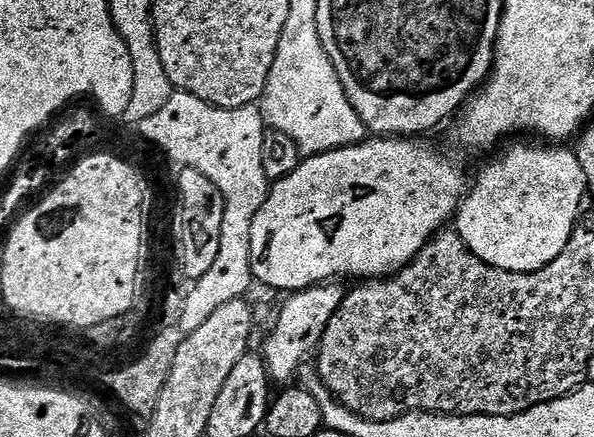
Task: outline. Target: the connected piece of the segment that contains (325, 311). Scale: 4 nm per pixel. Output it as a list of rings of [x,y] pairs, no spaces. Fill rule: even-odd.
[[[331,280],[321,286],[310,286],[307,290],[293,291],[287,297],[290,299],[279,308],[278,315],[274,318],[274,327],[271,328],[262,350],[260,349],[260,357],[275,383],[289,383],[291,381],[289,378],[301,368],[302,361],[309,354],[311,357],[317,351],[332,316],[347,296],[347,287],[342,286],[345,285]]]

